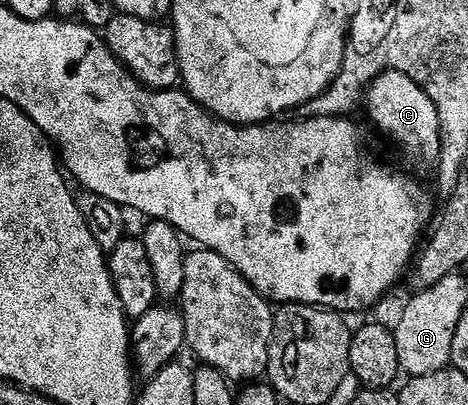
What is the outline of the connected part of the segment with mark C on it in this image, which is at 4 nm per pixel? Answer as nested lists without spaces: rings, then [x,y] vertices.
[[[386,71],[378,75],[370,84],[364,95],[364,105],[370,119],[394,143],[402,143],[402,147],[414,159],[437,160],[442,154],[442,130],[440,117],[436,113],[436,105],[432,105],[432,97],[412,81],[404,73]]]

